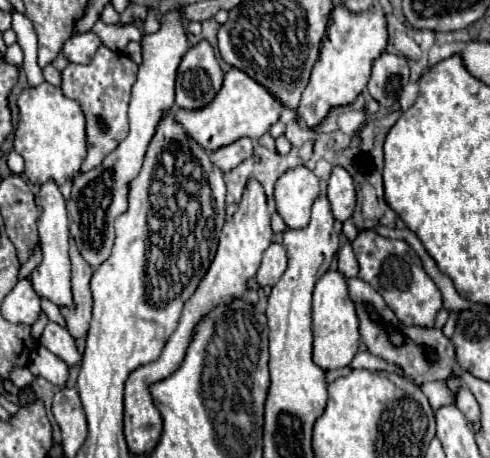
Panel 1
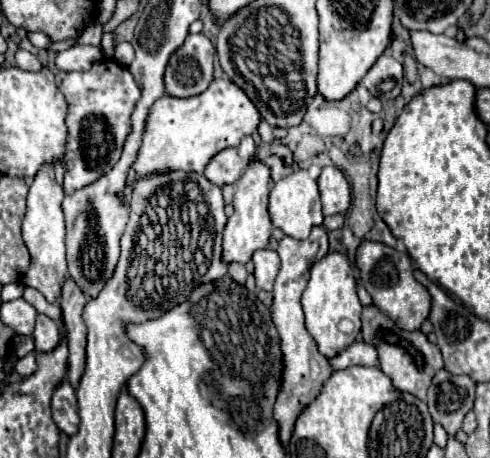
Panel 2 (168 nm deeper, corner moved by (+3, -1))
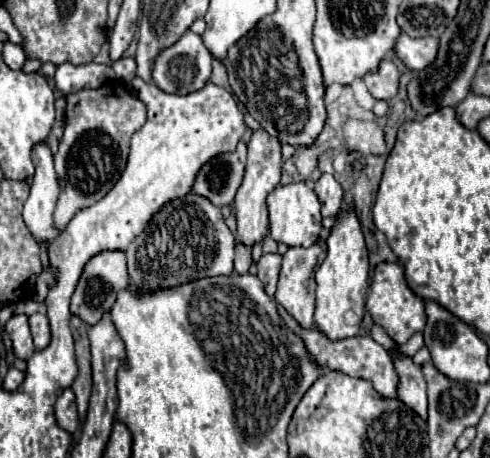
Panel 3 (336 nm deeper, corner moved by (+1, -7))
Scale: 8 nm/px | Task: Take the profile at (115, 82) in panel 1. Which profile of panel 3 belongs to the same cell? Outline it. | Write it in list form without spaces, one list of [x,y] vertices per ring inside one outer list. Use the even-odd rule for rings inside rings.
[[[110,81],[106,89],[84,89],[66,97],[64,137],[54,155],[56,175],[62,189],[54,211],[54,227],[58,231],[68,225],[76,211],[94,205],[116,185],[126,167],[130,137],[134,131],[138,131],[138,127],[142,127],[144,121],[144,103],[130,95],[126,85],[120,81]],[[90,151],[98,151],[100,157],[90,155]]]

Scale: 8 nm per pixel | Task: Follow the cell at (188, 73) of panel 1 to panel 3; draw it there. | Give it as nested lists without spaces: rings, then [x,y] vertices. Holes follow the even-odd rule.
[[[190,29],[184,31],[174,45],[162,49],[152,61],[152,81],[166,93],[188,95],[190,91],[198,91],[206,85],[210,71],[212,71],[212,55],[206,51],[202,37],[192,33]]]

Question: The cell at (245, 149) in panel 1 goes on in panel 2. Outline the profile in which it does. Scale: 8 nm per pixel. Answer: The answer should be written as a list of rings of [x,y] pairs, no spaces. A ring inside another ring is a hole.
[[[244,137],[244,141],[238,147],[230,147],[230,149],[216,153],[212,161],[206,165],[204,175],[216,185],[234,183],[242,177],[254,151],[256,151],[256,145],[252,137]]]

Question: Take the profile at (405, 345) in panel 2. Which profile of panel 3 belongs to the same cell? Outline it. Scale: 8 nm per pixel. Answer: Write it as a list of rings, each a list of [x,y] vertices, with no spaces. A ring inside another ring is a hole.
[[[396,357],[394,359],[396,371],[400,375],[398,385],[398,399],[406,403],[412,411],[416,411],[420,417],[426,417],[426,381],[422,379],[422,371],[418,365],[412,363],[410,357]]]

